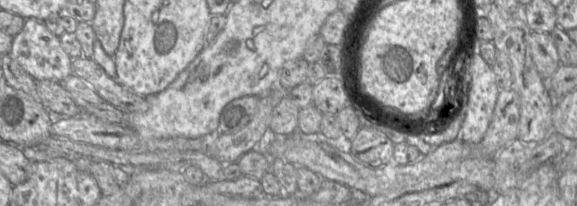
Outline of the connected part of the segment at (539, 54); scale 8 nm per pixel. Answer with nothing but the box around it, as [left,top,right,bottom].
[528,31,561,79]

